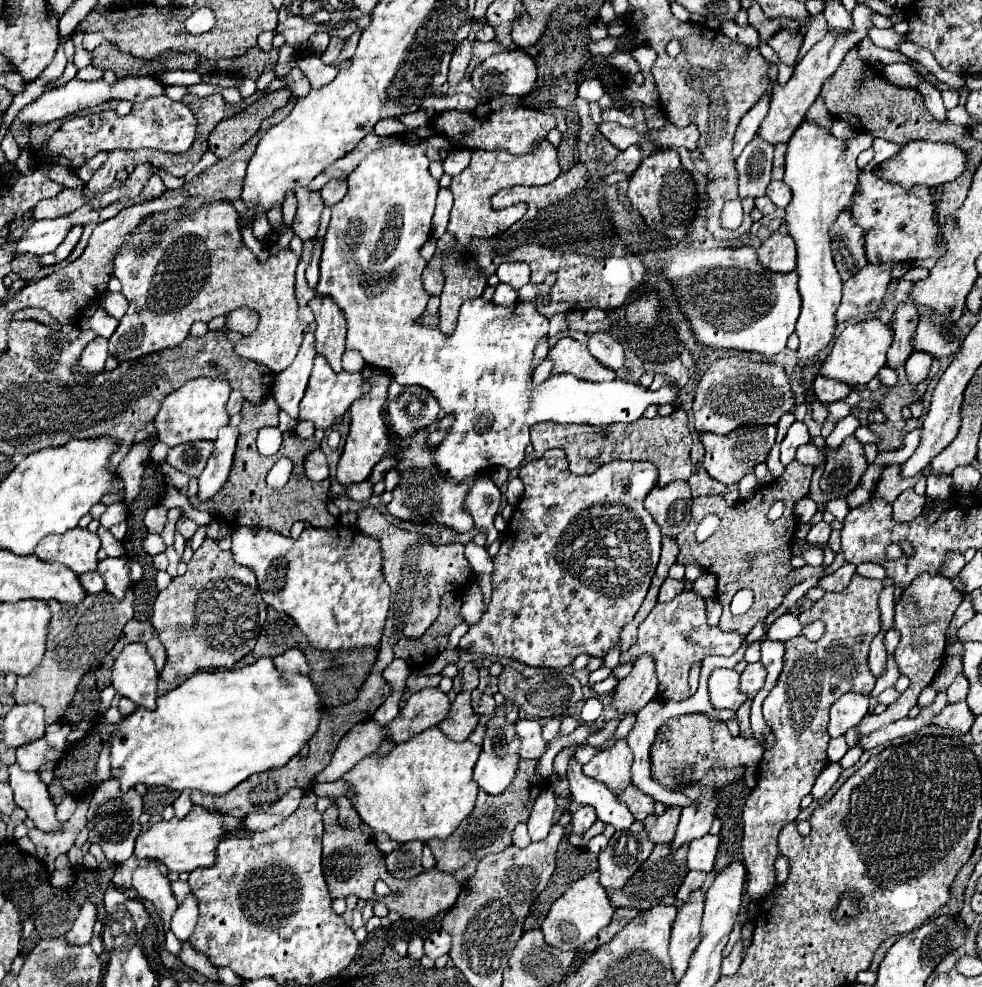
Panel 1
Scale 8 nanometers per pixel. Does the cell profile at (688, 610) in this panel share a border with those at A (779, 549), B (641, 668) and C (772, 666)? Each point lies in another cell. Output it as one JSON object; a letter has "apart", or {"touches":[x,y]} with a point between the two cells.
{"A":{"touches":[730,631]},"B":{"touches":[655,669]},"C":"apart"}

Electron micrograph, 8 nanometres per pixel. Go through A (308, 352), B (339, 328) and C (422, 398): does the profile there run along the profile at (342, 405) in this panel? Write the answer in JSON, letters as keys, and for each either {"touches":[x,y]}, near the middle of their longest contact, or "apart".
{"A":{"touches":[306,387]},"B":{"touches":[329,363]},"C":"apart"}

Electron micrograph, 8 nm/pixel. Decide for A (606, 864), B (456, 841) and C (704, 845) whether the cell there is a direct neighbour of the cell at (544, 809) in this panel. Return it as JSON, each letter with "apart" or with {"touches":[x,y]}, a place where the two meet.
{"A":"apart","B":{"touches":[535,801]},"C":"apart"}

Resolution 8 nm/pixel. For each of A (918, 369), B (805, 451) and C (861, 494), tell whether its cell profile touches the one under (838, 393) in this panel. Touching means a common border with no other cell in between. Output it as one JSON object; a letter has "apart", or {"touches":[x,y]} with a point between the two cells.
{"A":"apart","B":"apart","C":"apart"}

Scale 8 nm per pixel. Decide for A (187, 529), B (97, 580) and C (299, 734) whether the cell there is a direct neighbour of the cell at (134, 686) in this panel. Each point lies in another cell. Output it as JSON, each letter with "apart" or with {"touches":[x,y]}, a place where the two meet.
{"A":"apart","B":"apart","C":{"touches":[150,709]}}

